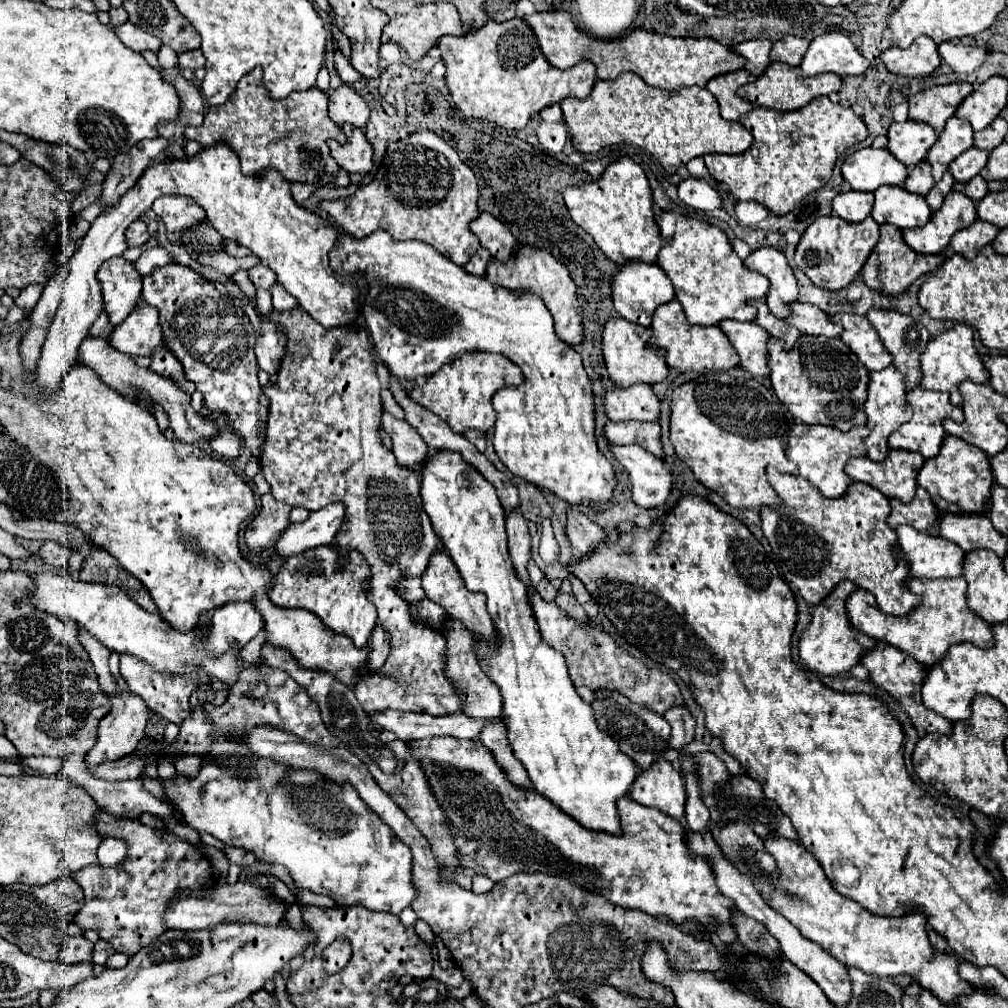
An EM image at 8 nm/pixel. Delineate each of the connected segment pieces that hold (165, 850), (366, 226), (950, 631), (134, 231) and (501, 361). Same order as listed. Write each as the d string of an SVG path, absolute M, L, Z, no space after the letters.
M102 807L94 813L94 829L102 839L114 839L114 835L118 835L118 839L126 839L130 851L126 851L126 859L122 859L118 867L102 867L94 863L72 875L84 891L84 907L74 917L74 923L80 929L94 929L100 939L110 941L116 951L132 957L168 929L162 921L168 899L176 897L184 889L212 887L216 883L214 869L198 847L190 847L190 843L170 831L156 831L142 825L138 819L106 815Z
M418 129L410 139L388 145L372 183L358 187L350 199L322 201L320 209L328 211L328 215L356 239L362 239L376 229L386 229L398 241L426 241L444 257L464 267L480 247L468 227L480 213L476 201L478 183L474 171L440 135L428 129Z
M952 577L952 579L908 579L906 587L920 595L922 601L918 607L914 607L908 615L886 615L878 611L876 601L870 591L862 591L860 587L852 591L846 599L846 611L848 619L854 627L854 631L866 633L868 637L876 641L884 641L906 655L912 655L922 665L934 665L938 659L944 657L950 645L970 641L982 649L992 647L992 633L984 619L974 615L966 605L966 579L964 577Z
M142 219L134 221L132 225L128 225L128 229L126 229L126 243L128 243L128 247L142 247L148 239L150 239L150 233L148 233L146 223Z
M472 351L464 353L452 363L442 365L432 377L426 379L424 387L410 391L410 397L412 401L420 403L422 407L436 413L442 421L446 421L454 433L464 433L468 429L488 431L496 421L494 407L490 401L492 395L504 385L520 385L520 383L522 383L522 371L504 355Z

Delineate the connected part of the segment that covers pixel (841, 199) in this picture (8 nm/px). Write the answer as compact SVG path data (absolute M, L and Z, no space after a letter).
M848 191L848 193L840 193L834 197L832 207L834 213L850 223L858 223L864 221L874 205L874 193L858 193L858 191Z

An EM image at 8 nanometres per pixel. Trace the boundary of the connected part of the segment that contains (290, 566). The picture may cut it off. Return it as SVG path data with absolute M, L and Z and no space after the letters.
M332 545L316 547L284 561L268 597L278 607L302 607L314 611L332 631L348 635L356 645L366 645L376 627L376 609L368 603L362 587L368 573L368 563L358 551L352 551L348 563L340 567L338 551L334 551Z

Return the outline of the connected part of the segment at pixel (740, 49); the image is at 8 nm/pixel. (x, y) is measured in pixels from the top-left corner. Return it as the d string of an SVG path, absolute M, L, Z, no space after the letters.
M756 39L756 41L738 43L732 49L738 55L746 57L746 71L750 71L754 77L760 77L768 69L768 65L770 65L772 41L768 41L768 39Z

